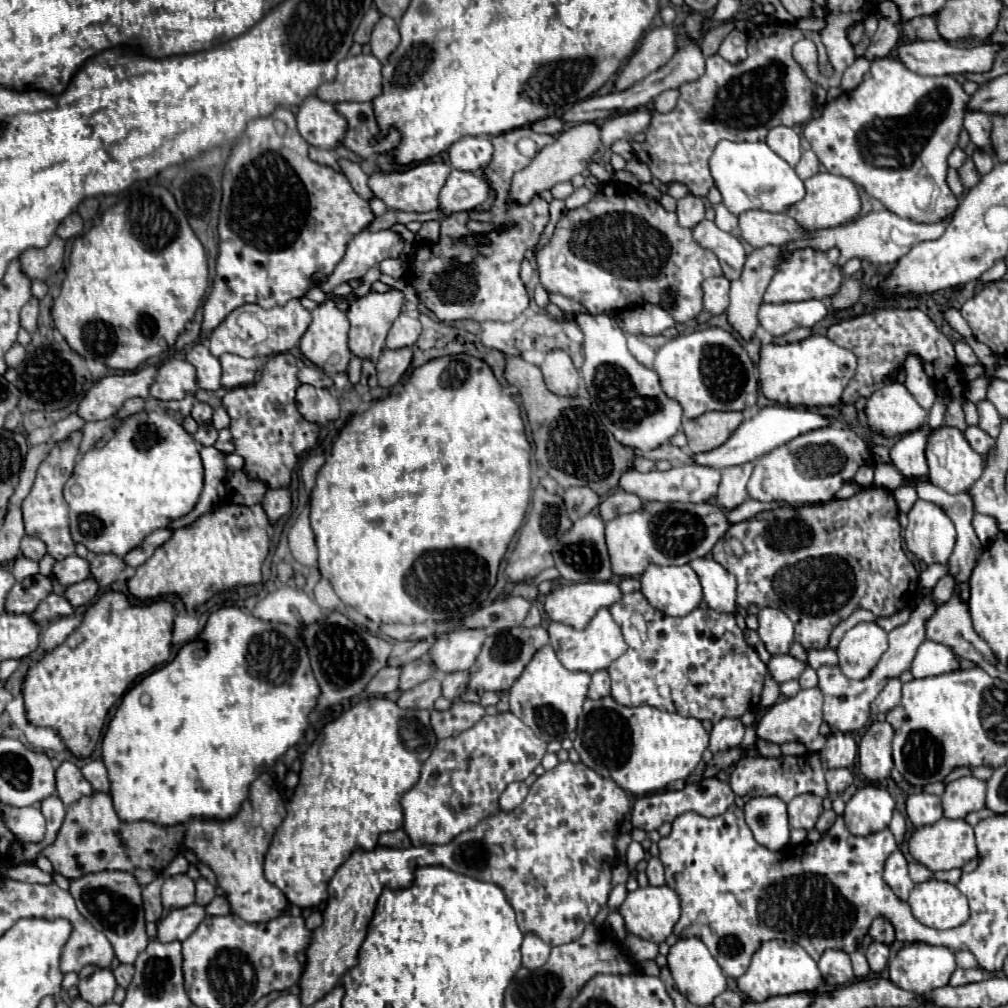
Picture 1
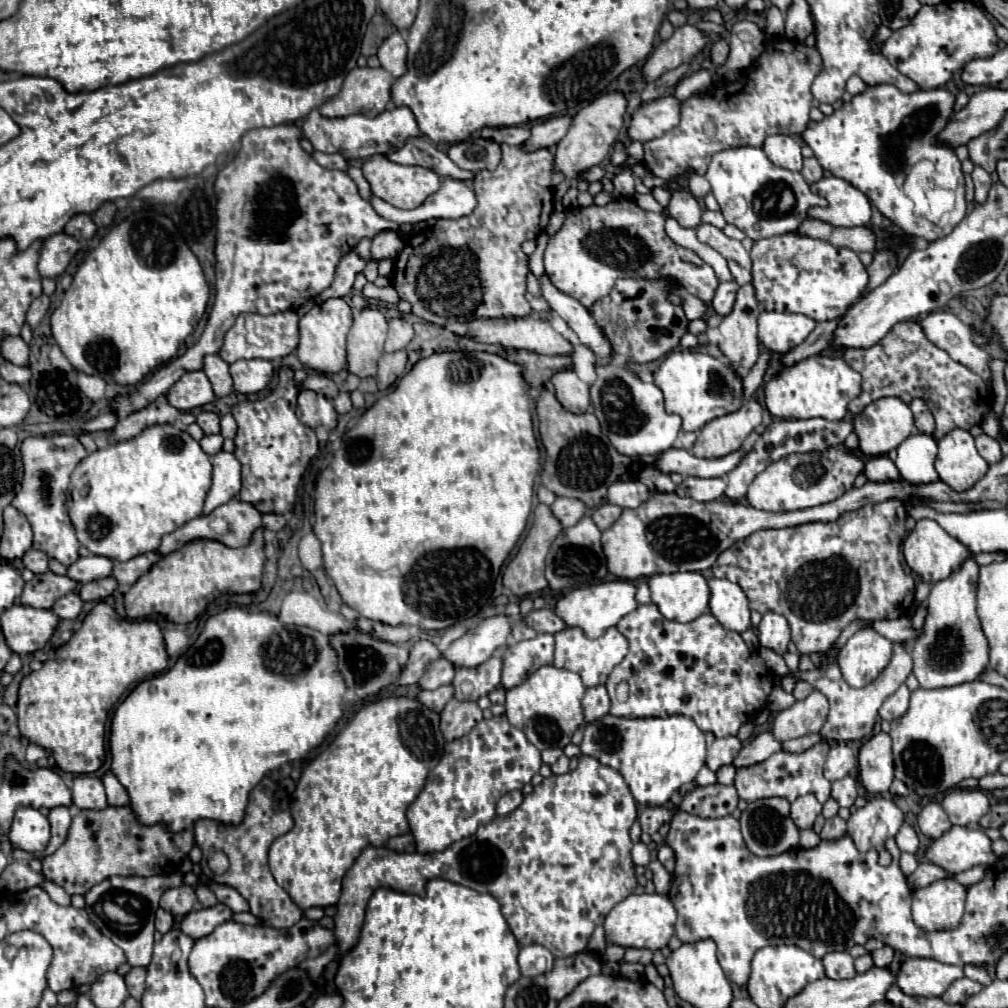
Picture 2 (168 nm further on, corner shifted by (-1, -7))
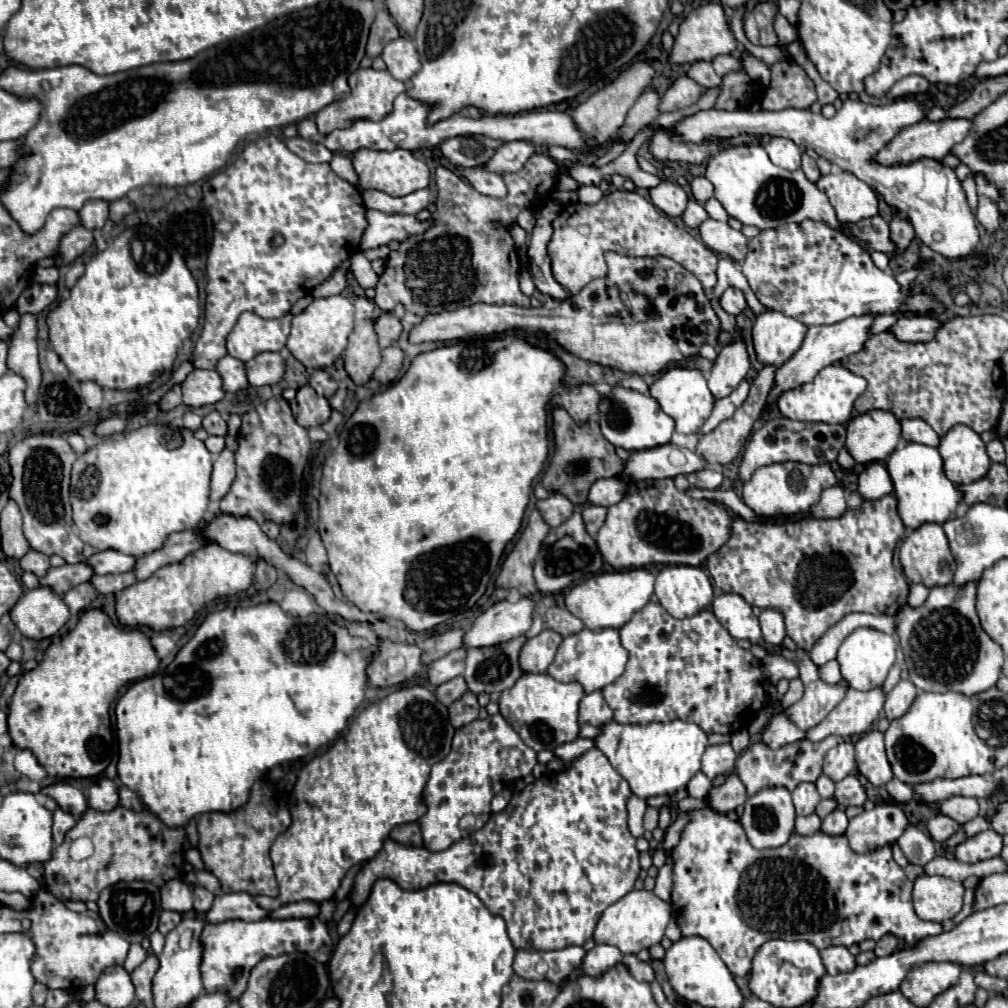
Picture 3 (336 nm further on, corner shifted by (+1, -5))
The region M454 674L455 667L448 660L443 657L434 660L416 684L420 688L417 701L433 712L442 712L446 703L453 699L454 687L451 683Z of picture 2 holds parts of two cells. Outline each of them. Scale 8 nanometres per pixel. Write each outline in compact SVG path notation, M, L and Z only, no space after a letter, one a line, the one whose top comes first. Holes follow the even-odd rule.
M443 657L434 660L423 672L416 684L420 690L434 690L439 686L451 685L455 674L455 667Z
M451 685L439 686L434 690L420 690L418 696L416 696L417 701L420 704L433 710L433 712L440 713L446 707L446 703L453 699L454 687Z

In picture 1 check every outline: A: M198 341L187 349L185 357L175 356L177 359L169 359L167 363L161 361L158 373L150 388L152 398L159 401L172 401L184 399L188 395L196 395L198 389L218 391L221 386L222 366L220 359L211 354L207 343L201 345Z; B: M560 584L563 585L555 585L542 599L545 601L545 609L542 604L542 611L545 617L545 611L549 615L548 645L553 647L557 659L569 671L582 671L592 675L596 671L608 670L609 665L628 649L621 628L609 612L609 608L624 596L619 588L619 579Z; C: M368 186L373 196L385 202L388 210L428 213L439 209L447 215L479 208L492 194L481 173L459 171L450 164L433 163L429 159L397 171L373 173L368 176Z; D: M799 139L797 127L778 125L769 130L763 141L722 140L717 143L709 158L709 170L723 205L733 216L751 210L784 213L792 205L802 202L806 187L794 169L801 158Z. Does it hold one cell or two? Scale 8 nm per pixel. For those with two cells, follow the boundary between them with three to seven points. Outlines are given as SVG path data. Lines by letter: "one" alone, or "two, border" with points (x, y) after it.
A: two, border (185, 357), (195, 370), (196, 383), (200, 388)
B: two, border (608, 608), (601, 608), (586, 626), (581, 629), (555, 620), (549, 622)
C: two, border (452, 168), (438, 192), (438, 208)
D: two, border (764, 139), (764, 142), (793, 168)

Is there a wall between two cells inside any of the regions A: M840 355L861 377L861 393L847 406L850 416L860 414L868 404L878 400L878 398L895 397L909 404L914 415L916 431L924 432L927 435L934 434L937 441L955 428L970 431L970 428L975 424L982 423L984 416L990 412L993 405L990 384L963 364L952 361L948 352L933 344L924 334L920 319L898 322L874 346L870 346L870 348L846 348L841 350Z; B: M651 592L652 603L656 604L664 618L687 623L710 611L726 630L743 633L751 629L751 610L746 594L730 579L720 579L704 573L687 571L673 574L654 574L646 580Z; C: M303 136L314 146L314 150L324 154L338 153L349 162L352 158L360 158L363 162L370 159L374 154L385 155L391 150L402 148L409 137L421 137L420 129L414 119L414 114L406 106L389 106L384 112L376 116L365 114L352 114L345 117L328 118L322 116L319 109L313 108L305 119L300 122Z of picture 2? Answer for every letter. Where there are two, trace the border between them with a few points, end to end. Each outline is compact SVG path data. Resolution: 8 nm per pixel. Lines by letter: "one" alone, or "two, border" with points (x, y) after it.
A: two, border (909, 403), (913, 398), (923, 399), (927, 403), (927, 407), (934, 420), (934, 433)
B: two, border (707, 576), (709, 593), (709, 610)
C: one

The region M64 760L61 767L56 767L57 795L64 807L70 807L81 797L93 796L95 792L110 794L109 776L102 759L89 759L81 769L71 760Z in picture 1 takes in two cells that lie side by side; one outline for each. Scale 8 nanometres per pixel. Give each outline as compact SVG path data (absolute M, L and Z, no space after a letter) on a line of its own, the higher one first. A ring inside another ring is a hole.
M67 758L64 760L65 763L61 763L61 767L56 767L57 795L64 807L70 807L72 803L80 801L81 797L93 796L96 791L77 765Z
M89 759L85 761L84 766L81 768L83 776L96 792L103 792L110 794L111 785L107 769L102 761Z

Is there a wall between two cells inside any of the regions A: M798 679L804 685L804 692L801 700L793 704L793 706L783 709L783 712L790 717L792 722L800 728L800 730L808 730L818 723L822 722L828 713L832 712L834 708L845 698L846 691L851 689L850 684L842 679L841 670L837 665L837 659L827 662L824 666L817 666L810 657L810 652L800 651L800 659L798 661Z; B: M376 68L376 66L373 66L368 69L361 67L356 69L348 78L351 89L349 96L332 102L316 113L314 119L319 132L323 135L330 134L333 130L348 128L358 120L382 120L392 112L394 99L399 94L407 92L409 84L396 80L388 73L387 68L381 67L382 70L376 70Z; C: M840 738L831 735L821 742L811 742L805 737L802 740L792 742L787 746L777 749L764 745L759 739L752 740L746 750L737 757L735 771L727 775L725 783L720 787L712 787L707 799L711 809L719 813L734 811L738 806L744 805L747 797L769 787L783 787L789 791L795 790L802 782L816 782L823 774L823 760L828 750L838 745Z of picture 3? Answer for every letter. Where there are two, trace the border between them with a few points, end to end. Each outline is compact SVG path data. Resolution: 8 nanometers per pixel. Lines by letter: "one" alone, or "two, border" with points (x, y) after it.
A: two, border (819, 667), (819, 675), (828, 683), (836, 683), (841, 679)
B: one
C: two, border (734, 771), (744, 785), (747, 796)

